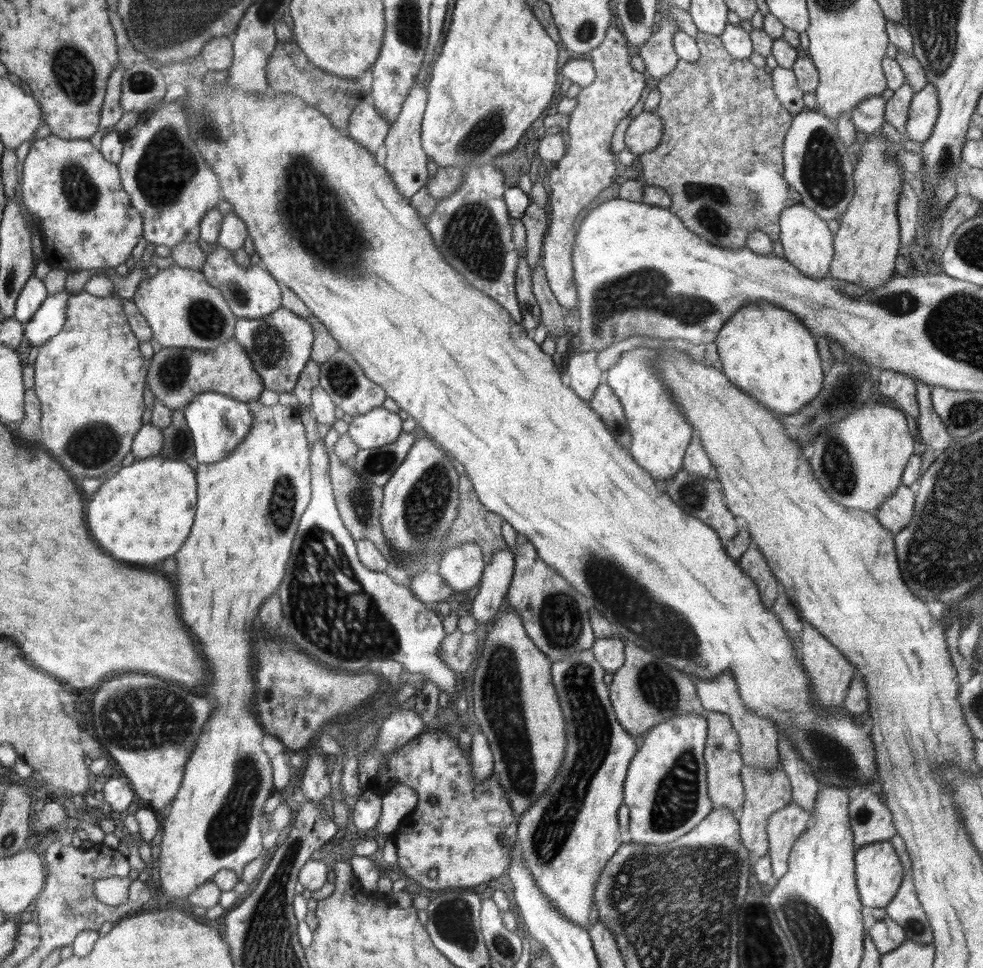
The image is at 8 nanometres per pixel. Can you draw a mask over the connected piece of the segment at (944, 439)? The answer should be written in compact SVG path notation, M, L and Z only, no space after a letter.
M915 381L915 387L919 404L917 424L921 434L920 438L927 445L927 448L940 453L948 445L951 445L953 436L946 430L946 426L934 410L931 401L931 386L922 381Z

